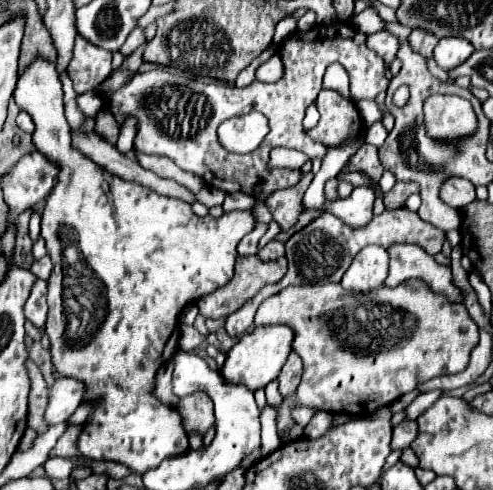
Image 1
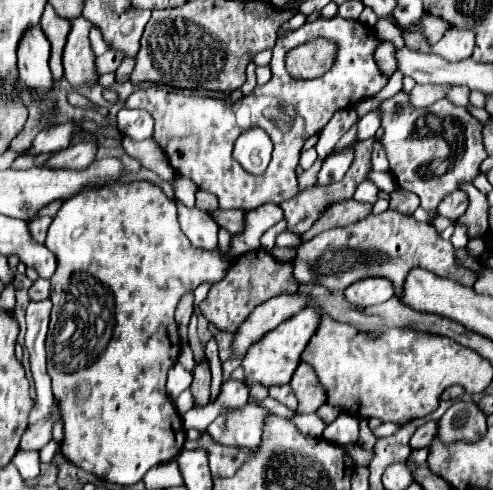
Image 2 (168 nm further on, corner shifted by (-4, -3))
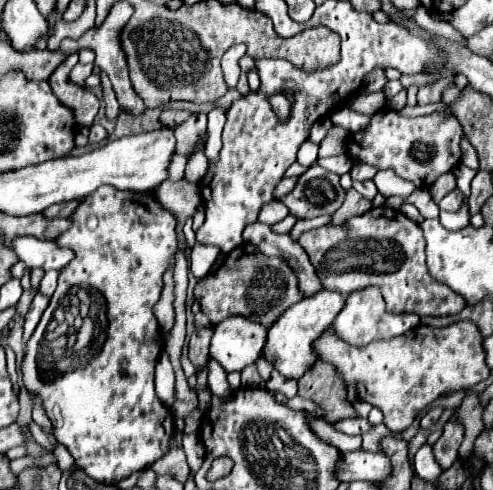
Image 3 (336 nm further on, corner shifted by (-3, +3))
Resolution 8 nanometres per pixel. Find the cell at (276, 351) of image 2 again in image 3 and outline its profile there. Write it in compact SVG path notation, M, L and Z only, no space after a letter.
M322 290L314 296L302 298L302 302L290 306L268 330L268 338L266 344L260 352L262 358L266 358L282 376L286 378L300 378L316 360L314 352L312 352L312 342L314 338L318 338L338 316L338 312L344 306L344 298L338 292L330 292L330 290Z

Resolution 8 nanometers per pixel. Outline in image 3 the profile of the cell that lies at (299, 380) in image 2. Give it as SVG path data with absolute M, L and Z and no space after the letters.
M316 360L310 370L298 378L298 396L322 408L328 422L356 416L354 408L346 402L346 384L328 362Z

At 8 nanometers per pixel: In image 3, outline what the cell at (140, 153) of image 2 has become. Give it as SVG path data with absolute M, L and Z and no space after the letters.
M104 72L100 74L100 78L102 78L102 90L104 90L104 102L106 102L106 118L108 118L110 122L114 122L114 120L118 118L118 112L120 112L118 100L116 100L114 90L112 90L112 86L110 86L110 80L106 78Z

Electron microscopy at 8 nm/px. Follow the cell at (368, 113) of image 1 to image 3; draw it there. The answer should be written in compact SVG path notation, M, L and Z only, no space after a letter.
M446 106L442 112L434 112L434 126L430 126L430 114L404 118L394 112L380 110L374 114L370 126L364 132L350 134L348 152L352 158L372 164L378 170L394 170L400 178L414 182L418 188L430 188L438 176L450 172L462 160L462 136L462 124L452 112L452 106Z

